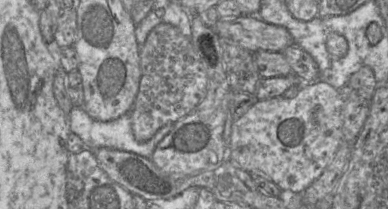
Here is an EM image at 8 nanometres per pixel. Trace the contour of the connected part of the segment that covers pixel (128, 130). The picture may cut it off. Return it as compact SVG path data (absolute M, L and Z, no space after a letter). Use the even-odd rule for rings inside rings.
M73 107L68 121L70 131L78 135L89 150L110 148L133 152L148 159L174 126L174 123L166 124L151 139L139 142L132 132L130 111L116 120L102 122L91 118L83 107Z

